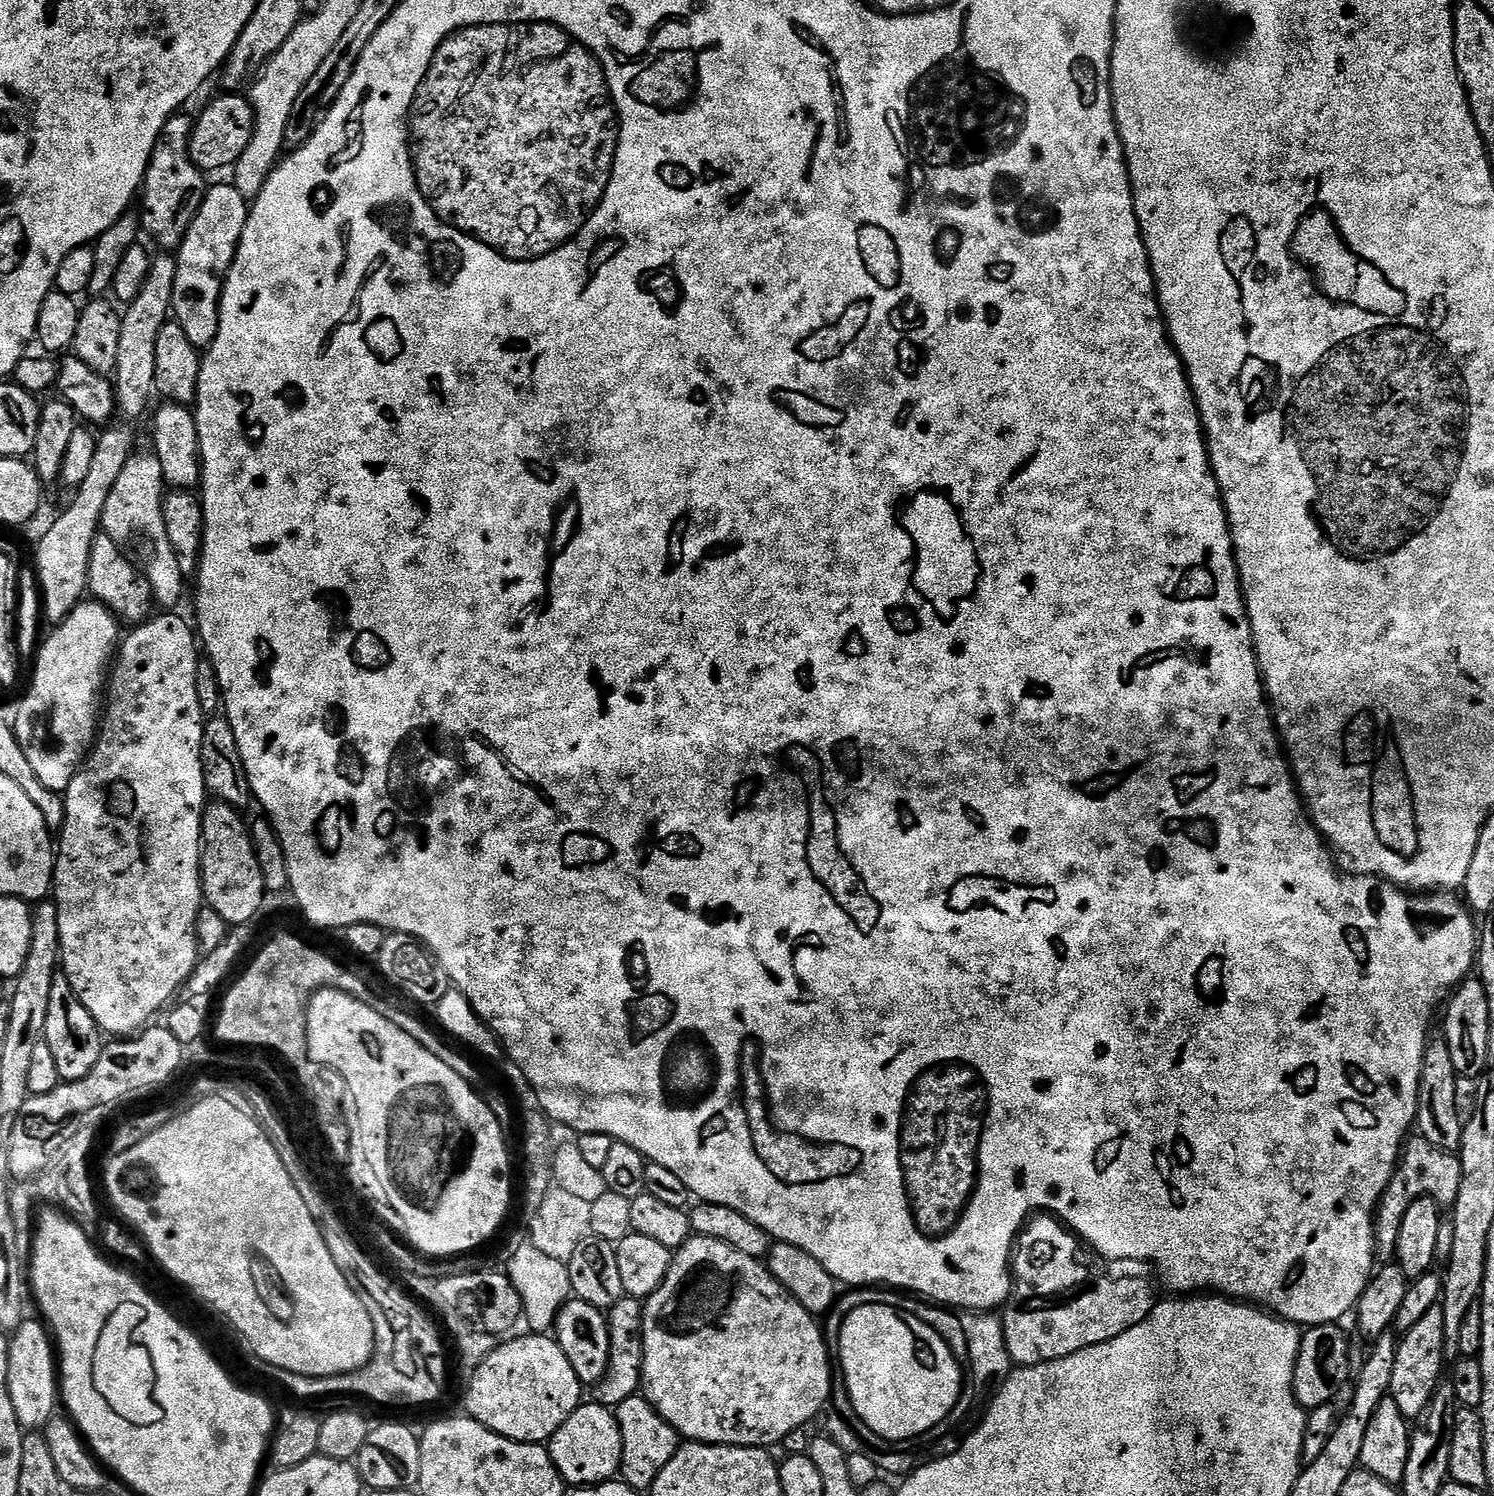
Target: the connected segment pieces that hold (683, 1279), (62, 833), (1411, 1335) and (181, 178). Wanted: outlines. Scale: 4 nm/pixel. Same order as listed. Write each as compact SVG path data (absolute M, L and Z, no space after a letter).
M693 1234L693 1235L691 1235L691 1236L689 1236L689 1238L688 1238L688 1241L686 1241L686 1243L685 1243L685 1244L683 1244L683 1246L682 1246L682 1247L681 1247L681 1248L677 1248L677 1249L675 1249L675 1252L674 1252L674 1255L673 1255L673 1257L672 1257L672 1265L671 1265L671 1266L670 1266L670 1270L669 1270L669 1271L668 1271L668 1273L667 1273L667 1274L666 1274L666 1278L665 1278L665 1279L664 1279L664 1281L663 1281L663 1282L662 1282L662 1286L661 1286L661 1287L660 1287L660 1289L658 1289L658 1290L657 1290L657 1291L656 1291L656 1292L655 1292L655 1294L653 1294L653 1296L650 1296L650 1297L648 1297L648 1299L647 1299L647 1300L645 1300L645 1301L643 1301L643 1306L644 1306L644 1339L643 1339L643 1341L644 1341L644 1371L643 1371L643 1373L642 1373L642 1392L643 1392L643 1395L644 1395L644 1396L645 1396L645 1397L646 1397L646 1399L647 1399L647 1400L649 1400L649 1402L650 1402L650 1403L652 1403L652 1405L653 1405L653 1406L654 1406L654 1410L655 1410L655 1411L656 1411L656 1412L657 1412L657 1413L658 1413L658 1414L659 1414L659 1415L660 1415L660 1416L661 1416L661 1417L662 1417L662 1418L666 1418L666 1422L670 1422L670 1426L674 1426L674 1430L675 1430L675 1431L676 1431L676 1433L678 1433L678 1434L679 1434L679 1436L680 1436L680 1437L681 1437L681 1438L683 1438L683 1439L684 1439L684 1440L685 1440L685 1441L688 1441L688 1442L695 1442L695 1443L698 1443L698 1444L729 1444L729 1445L730 1445L730 1446L738 1446L738 1447L739 1447L739 1448L762 1448L762 1449L765 1449L765 1450L766 1450L766 1449L768 1449L768 1448L769 1448L769 1446L771 1446L771 1444L772 1444L772 1443L782 1443L782 1442L784 1442L784 1439L785 1439L785 1438L786 1438L786 1434L790 1434L790 1430L798 1430L798 1429L799 1429L799 1428L808 1428L808 1427L809 1427L809 1425L811 1425L811 1423L810 1423L810 1422L811 1422L811 1420L812 1420L812 1419L814 1419L814 1418L815 1418L815 1416L816 1416L816 1415L818 1415L818 1416L817 1416L817 1417L819 1417L819 1416L820 1416L820 1415L821 1415L821 1413L823 1413L823 1412L824 1412L824 1411L825 1411L825 1408L826 1408L826 1405L827 1405L827 1404L828 1404L828 1403L829 1403L829 1400L830 1400L830 1397L831 1397L831 1395L832 1395L832 1393L833 1393L833 1391L834 1391L834 1385L832 1385L832 1368L833 1368L833 1372L834 1372L834 1364L833 1364L833 1361L832 1361L832 1364L831 1364L831 1362L830 1362L830 1361L828 1361L828 1348L827 1348L827 1346L826 1346L826 1345L824 1345L824 1336L825 1336L825 1333L824 1333L824 1332L823 1332L823 1331L822 1331L822 1328L821 1328L821 1332L822 1332L822 1333L820 1333L820 1328L819 1328L819 1326L818 1326L818 1325L816 1325L816 1324L819 1324L819 1323L818 1323L818 1320L817 1320L817 1317L815 1317L815 1316L811 1316L811 1315L810 1315L810 1314L809 1314L809 1312L807 1312L807 1310L806 1310L806 1309L805 1309L805 1308L804 1308L804 1307L803 1307L803 1306L801 1306L801 1305L800 1305L800 1304L799 1304L799 1303L798 1303L798 1302L797 1302L797 1301L796 1301L796 1299L795 1299L795 1298L794 1298L794 1297L792 1297L792 1295L790 1295L790 1293L789 1293L789 1292L787 1292L787 1291L786 1291L786 1289L784 1289L784 1287L783 1287L783 1286L781 1286L781 1284L780 1284L780 1283L779 1283L779 1282L777 1282L777 1280L775 1280L775 1278L774 1278L774 1277L772 1277L772 1273L771 1273L771 1272L769 1272L769 1271L768 1271L768 1269L767 1269L767 1267L765 1267L765 1265L764 1265L764 1264L763 1264L763 1263L761 1263L761 1261L758 1261L758 1260L755 1260L755 1259L754 1259L754 1258L750 1258L750 1254L742 1254L742 1250L734 1250L734 1246L730 1246L730 1245L729 1245L729 1244L727 1244L727 1243L726 1243L726 1242L718 1242L718 1238L706 1238L706 1237L705 1237L705 1236L698 1236L698 1235L695 1235L695 1234Z
M156 614L135 625L131 629L132 633L129 636L127 633L123 637L115 653L114 663L110 668L110 679L106 684L106 711L103 713L102 723L94 741L95 747L91 749L80 771L70 782L67 792L63 793L64 827L58 832L54 903L58 910L62 973L69 979L70 986L82 1005L93 1015L100 1031L112 1038L132 1038L141 1030L148 1028L157 1019L155 1016L160 1011L163 1013L173 1003L172 995L175 992L179 993L188 983L202 956L200 947L196 945L196 919L205 903L204 881L200 879L200 858L206 807L206 789L202 774L202 734L206 715L199 705L195 689L198 636L193 625L189 621L188 625L182 617L172 616L176 614L160 615L164 616Z
M1440 1307L1426 1310L1426 1315L1409 1332L1403 1333L1399 1346L1398 1358L1394 1362L1394 1378L1390 1396L1398 1404L1404 1417L1419 1418L1436 1392L1436 1387L1442 1383L1440 1371L1443 1370L1444 1363L1446 1363L1444 1327Z
M184 114L169 118L162 126L158 142L152 151L152 160L144 175L142 200L144 209L138 212L138 220L145 233L156 239L157 249L176 250L188 233L190 222L196 216L206 191L205 173L196 167L188 152L188 138L192 134L193 121Z

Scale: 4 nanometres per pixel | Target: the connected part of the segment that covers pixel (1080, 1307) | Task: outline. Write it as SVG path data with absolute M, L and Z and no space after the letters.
M1025 1227L1014 1248L1014 1291L1010 1306L1002 1312L1006 1346L1016 1366L1066 1358L1078 1354L1078 1350L1110 1342L1110 1338L1126 1334L1130 1326L1138 1326L1158 1303L1157 1296L1148 1292L1148 1284L1141 1280L1104 1284L1104 1288L1096 1288L1096 1292L1088 1292L1088 1296L1080 1296L1080 1284L1076 1284L1076 1280L1056 1280L1056 1284L1044 1288L1040 1296L1028 1296L1028 1276L1036 1276L1036 1236Z

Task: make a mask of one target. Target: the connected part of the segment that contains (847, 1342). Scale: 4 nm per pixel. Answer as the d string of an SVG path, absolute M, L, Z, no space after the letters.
M873 1302L866 1306L858 1306L858 1310L854 1310L842 1322L838 1333L840 1339L840 1364L838 1360L838 1368L844 1371L843 1387L850 1394L850 1402L854 1406L854 1410L858 1414L858 1418L862 1418L862 1422L866 1422L866 1426L870 1426L870 1430L874 1430L874 1434L878 1434L882 1438L890 1438L891 1440L916 1440L920 1436L927 1437L933 1428L947 1418L954 1410L954 1406L962 1399L963 1388L966 1388L966 1376L960 1373L962 1368L961 1361L950 1350L950 1346L946 1346L946 1342L942 1342L942 1338L930 1326L926 1326L926 1322L922 1322L917 1316L912 1316L908 1312L902 1312L899 1308L891 1303L879 1304Z

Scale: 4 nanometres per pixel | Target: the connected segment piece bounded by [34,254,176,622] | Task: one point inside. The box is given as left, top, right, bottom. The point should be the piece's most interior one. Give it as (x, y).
(62, 559)

